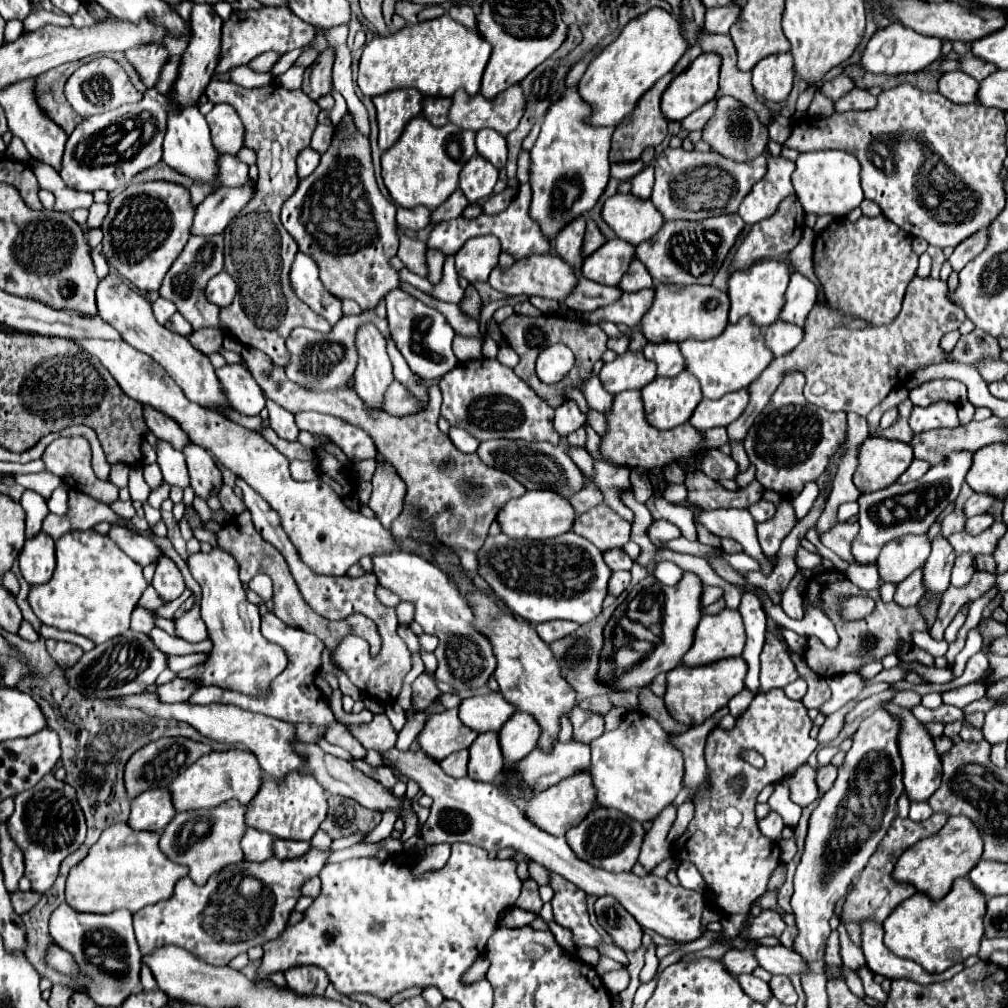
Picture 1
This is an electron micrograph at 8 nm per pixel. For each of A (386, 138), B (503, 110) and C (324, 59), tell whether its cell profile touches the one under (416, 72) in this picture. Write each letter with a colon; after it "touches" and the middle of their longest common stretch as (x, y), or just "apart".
A: touches (400, 88)
B: touches (465, 91)
C: apart

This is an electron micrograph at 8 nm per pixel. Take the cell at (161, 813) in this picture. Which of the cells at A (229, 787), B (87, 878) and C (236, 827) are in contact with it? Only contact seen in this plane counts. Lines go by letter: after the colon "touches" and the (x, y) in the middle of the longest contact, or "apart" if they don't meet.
A: touches (171, 799)
B: touches (141, 830)
C: touches (169, 822)

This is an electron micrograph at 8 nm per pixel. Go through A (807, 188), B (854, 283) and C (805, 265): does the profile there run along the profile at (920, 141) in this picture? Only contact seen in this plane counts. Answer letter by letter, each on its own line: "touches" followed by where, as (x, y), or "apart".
A: touches (850, 154)
B: touches (897, 225)
C: apart

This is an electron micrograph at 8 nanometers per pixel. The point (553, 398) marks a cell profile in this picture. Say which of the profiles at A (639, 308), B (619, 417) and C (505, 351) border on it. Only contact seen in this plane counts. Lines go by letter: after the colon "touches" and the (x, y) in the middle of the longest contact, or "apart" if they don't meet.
A: touches (588, 321)
B: apart
C: touches (515, 351)

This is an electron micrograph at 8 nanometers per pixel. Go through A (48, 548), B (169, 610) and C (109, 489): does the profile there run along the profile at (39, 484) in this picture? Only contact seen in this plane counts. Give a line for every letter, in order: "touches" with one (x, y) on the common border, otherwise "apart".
A: apart
B: apart
C: touches (54, 475)

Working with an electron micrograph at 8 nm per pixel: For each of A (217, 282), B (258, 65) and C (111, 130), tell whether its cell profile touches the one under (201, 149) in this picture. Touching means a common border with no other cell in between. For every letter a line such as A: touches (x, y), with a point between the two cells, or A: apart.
A: apart
B: apart
C: touches (164, 132)

